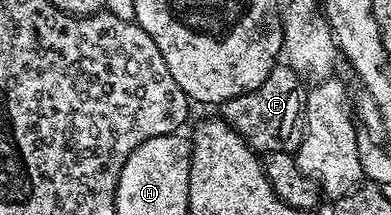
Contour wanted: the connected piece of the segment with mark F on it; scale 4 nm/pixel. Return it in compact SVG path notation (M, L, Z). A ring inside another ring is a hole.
M281 61L267 73L267 81L239 97L220 104L219 115L244 137L258 153L267 151L296 152L305 132L305 97L303 81L288 63Z

